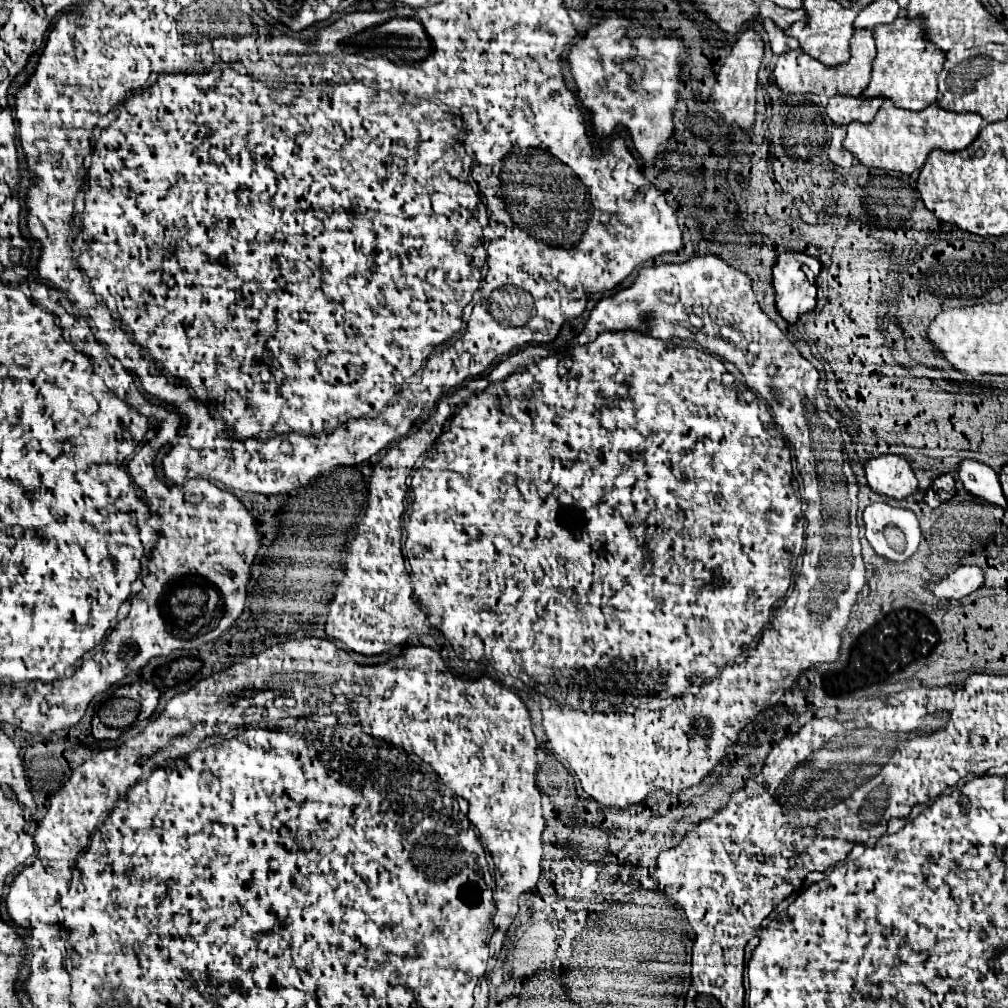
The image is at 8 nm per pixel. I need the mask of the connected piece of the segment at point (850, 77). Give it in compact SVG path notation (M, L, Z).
M856 30L850 40L850 62L842 66L822 66L816 58L810 58L802 48L788 50L786 54L780 54L774 68L776 84L786 94L818 94L818 96L834 96L836 92L858 96L870 82L870 66L874 60L874 34L872 30Z

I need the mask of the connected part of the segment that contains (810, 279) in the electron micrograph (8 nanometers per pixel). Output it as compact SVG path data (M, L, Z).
M786 250L774 264L774 290L776 308L784 320L794 324L800 314L814 310L816 306L816 276L820 272L820 260L806 252Z

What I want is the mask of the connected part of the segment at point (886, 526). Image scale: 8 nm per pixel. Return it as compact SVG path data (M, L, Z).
M874 502L866 506L864 514L866 538L876 554L892 560L908 560L920 544L920 524L914 512L906 508L894 508L886 502Z

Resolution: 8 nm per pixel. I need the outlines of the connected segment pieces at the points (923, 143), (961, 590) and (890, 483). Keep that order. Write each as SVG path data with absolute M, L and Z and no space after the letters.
M884 100L870 124L850 122L844 148L850 150L864 166L912 174L924 166L928 152L934 148L950 152L968 148L980 134L982 126L984 118L980 114L954 114L950 110L942 110L938 104L930 104L920 112L912 112L894 106L890 100Z
M960 566L952 574L942 580L924 580L922 586L938 598L954 598L960 600L980 588L984 582L984 574L978 566Z
M896 454L870 456L864 464L868 486L874 492L882 492L894 498L906 498L918 488L916 476L910 464Z

